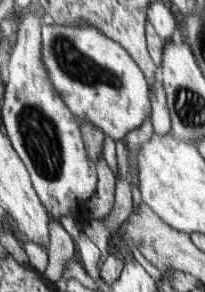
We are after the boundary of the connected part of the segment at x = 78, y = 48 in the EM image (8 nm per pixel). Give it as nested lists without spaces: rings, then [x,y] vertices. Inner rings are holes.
[[[41,24],[41,60],[53,88],[61,94],[61,100],[71,110],[71,114],[75,114],[75,118],[89,120],[93,126],[97,126],[97,130],[103,130],[109,138],[125,138],[125,134],[139,128],[151,116],[151,88],[141,68],[137,68],[137,64],[129,58],[129,52],[119,42],[107,38],[93,26],[65,28],[57,24]]]

